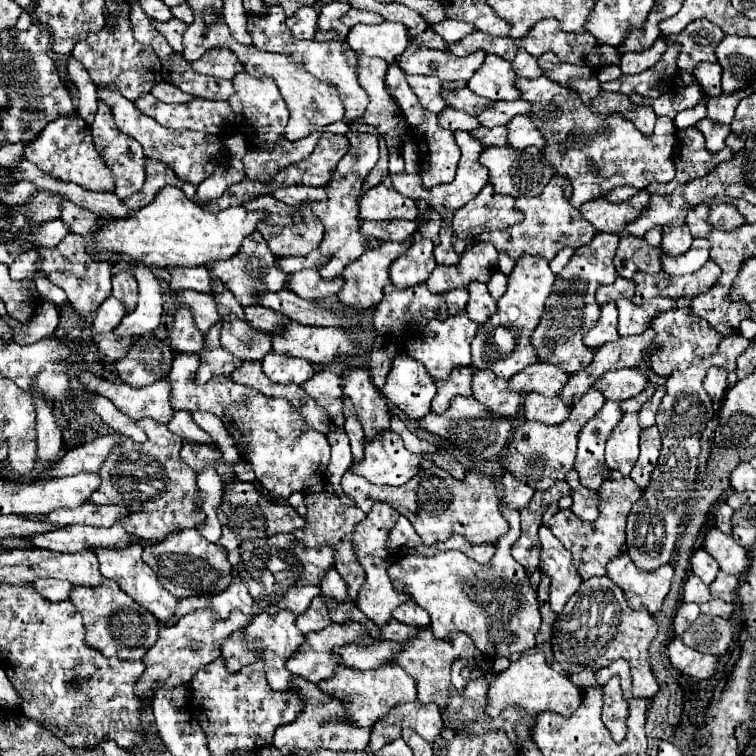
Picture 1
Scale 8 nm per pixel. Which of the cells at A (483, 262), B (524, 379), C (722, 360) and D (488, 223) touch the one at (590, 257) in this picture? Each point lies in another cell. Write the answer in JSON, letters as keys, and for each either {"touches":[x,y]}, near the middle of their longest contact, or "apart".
{"A":"apart","B":{"touches":[555,365]},"C":"apart","D":"apart"}

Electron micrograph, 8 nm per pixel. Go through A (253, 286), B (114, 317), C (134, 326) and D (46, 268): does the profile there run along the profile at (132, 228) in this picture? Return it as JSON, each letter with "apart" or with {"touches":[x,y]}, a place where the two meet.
{"A":{"touches":[236,252]},"B":"apart","C":{"touches":[141,262]},"D":{"touches":[90,248]}}

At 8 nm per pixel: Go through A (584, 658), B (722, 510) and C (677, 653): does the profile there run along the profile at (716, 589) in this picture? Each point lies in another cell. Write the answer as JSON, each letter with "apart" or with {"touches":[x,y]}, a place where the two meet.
{"A":"apart","B":"apart","C":"apart"}

